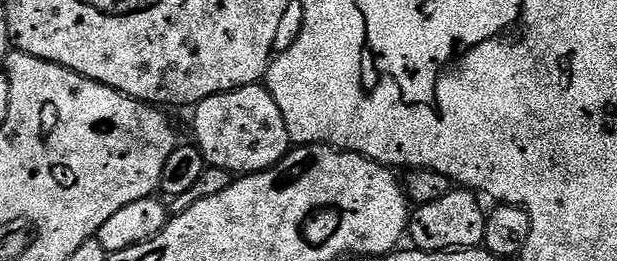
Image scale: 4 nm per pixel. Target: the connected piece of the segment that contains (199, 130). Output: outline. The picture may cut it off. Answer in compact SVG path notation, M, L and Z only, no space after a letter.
M261 84L223 92L200 102L192 111L195 144L205 158L206 167L223 168L230 176L261 174L272 170L291 149L283 112Z

